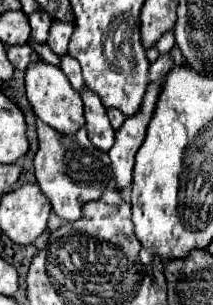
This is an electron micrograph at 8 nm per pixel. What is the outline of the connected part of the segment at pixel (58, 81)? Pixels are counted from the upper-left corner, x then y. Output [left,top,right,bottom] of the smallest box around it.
[25,62,85,134]

